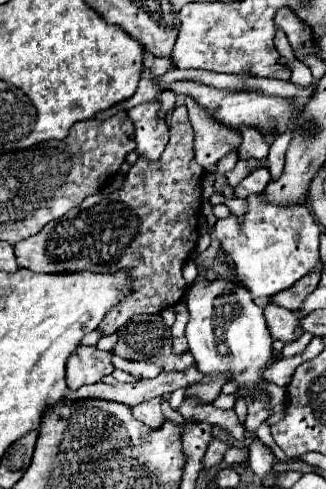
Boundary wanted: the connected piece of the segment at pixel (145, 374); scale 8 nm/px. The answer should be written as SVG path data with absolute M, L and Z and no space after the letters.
M117 355L113 357L113 363L117 369L123 369L137 379L149 379L149 377L157 377L161 373L161 367L155 363L127 363L127 359L121 359Z

